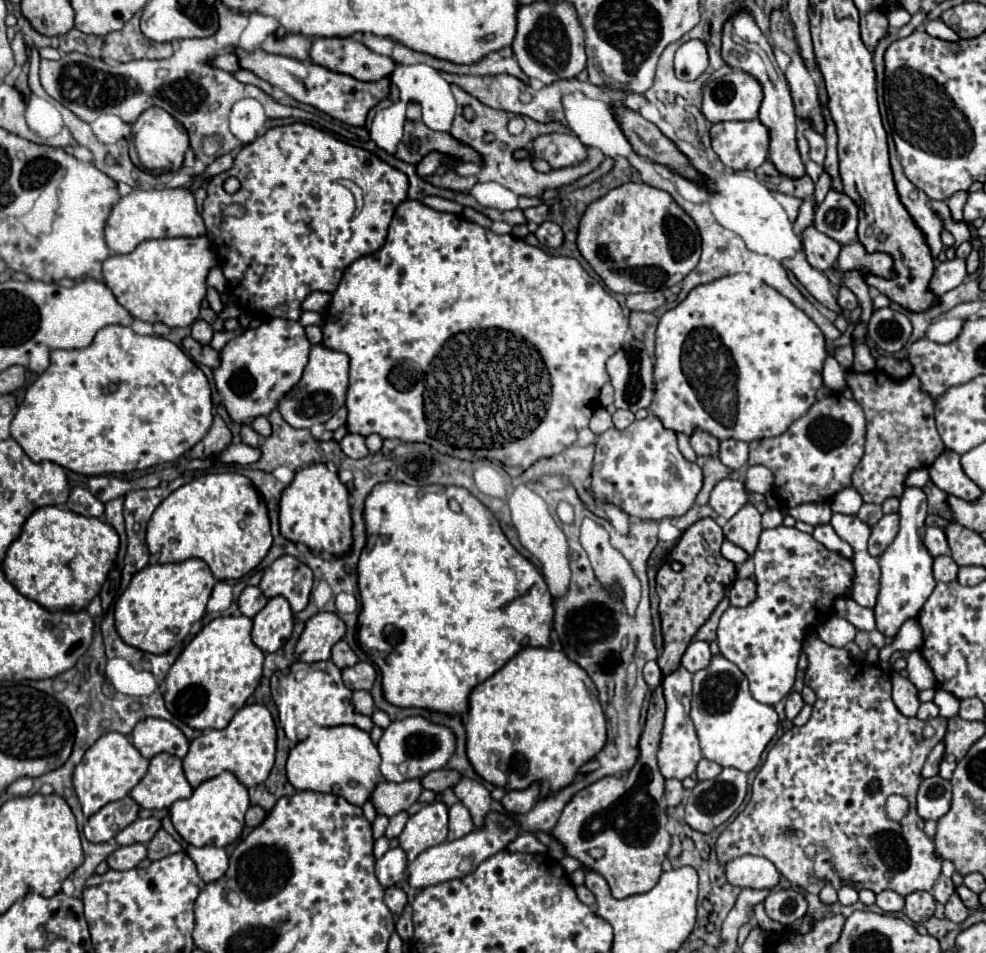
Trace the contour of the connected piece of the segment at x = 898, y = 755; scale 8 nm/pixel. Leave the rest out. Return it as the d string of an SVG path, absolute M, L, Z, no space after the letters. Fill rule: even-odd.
M816 634L806 638L804 654L808 656L804 682L816 694L812 716L804 726L794 726L788 730L768 752L762 770L754 778L750 802L716 840L720 866L726 866L726 862L744 854L764 856L778 868L784 878L812 894L818 894L826 882L832 882L830 872L834 872L844 884L852 884L856 890L868 888L876 894L882 890L894 890L900 896L908 896L916 890L932 890L940 876L942 858L936 854L934 840L926 836L924 820L916 812L916 792L922 782L920 770L932 748L944 738L948 720L942 716L930 720L934 736L924 738L924 728L928 722L906 718L896 710L890 696L890 672L880 670L868 662L854 662L846 648L828 646ZM890 794L900 794L910 802L910 810L900 822L884 818L884 806L880 802ZM792 828L794 834L790 836L788 830ZM808 844L814 844L820 850L816 852L814 860L804 852ZM818 858L828 866L822 872L812 870ZM810 872L814 872L818 878L816 884L808 880Z

